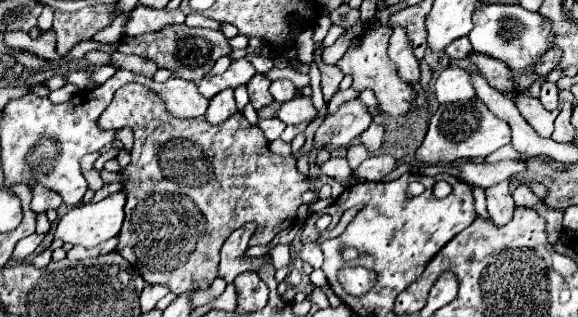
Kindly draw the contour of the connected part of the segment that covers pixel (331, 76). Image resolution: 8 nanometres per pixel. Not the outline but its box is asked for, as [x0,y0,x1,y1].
[314,47,344,103]

